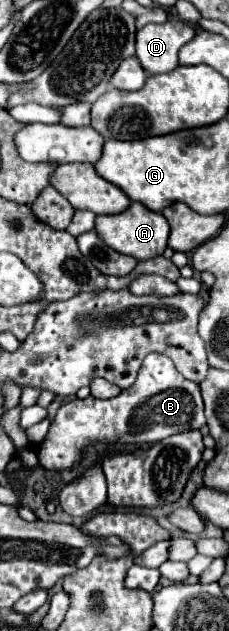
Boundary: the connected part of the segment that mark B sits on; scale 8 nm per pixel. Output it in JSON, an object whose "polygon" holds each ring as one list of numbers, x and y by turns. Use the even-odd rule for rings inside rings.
{"polygon":[[150,353,140,371,138,377,134,381,134,385,130,385,128,389,124,389,118,397,114,399,96,399,96,397,86,397,86,399,74,399,66,405,62,405,56,413,54,423,50,425,50,433,44,439,42,445,36,447,38,459,42,461,42,465,46,469,66,469,70,465,74,465,80,459,80,449,90,443,90,441,120,441,120,443,154,443,154,441,162,441,170,435,176,433,184,433,190,429,200,429,206,425,204,419,204,403,200,397,200,387,194,381,188,381,186,377,182,377,174,363,160,353]]}

